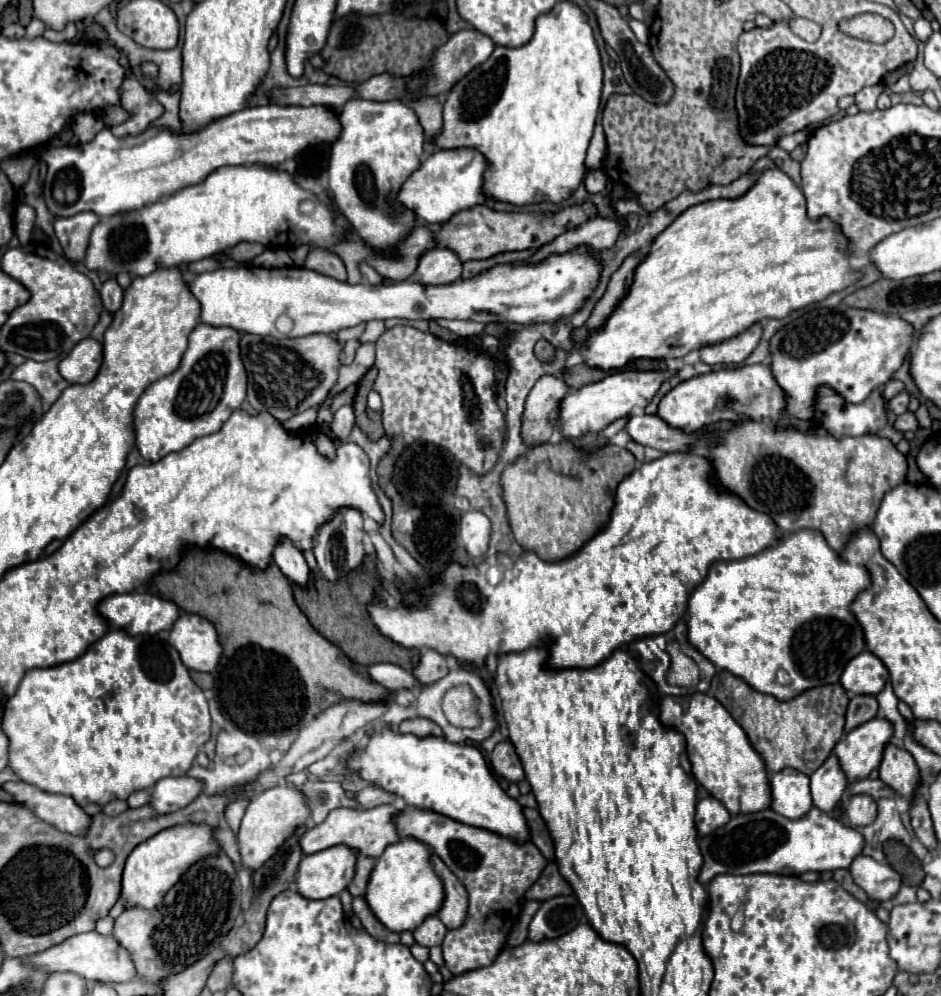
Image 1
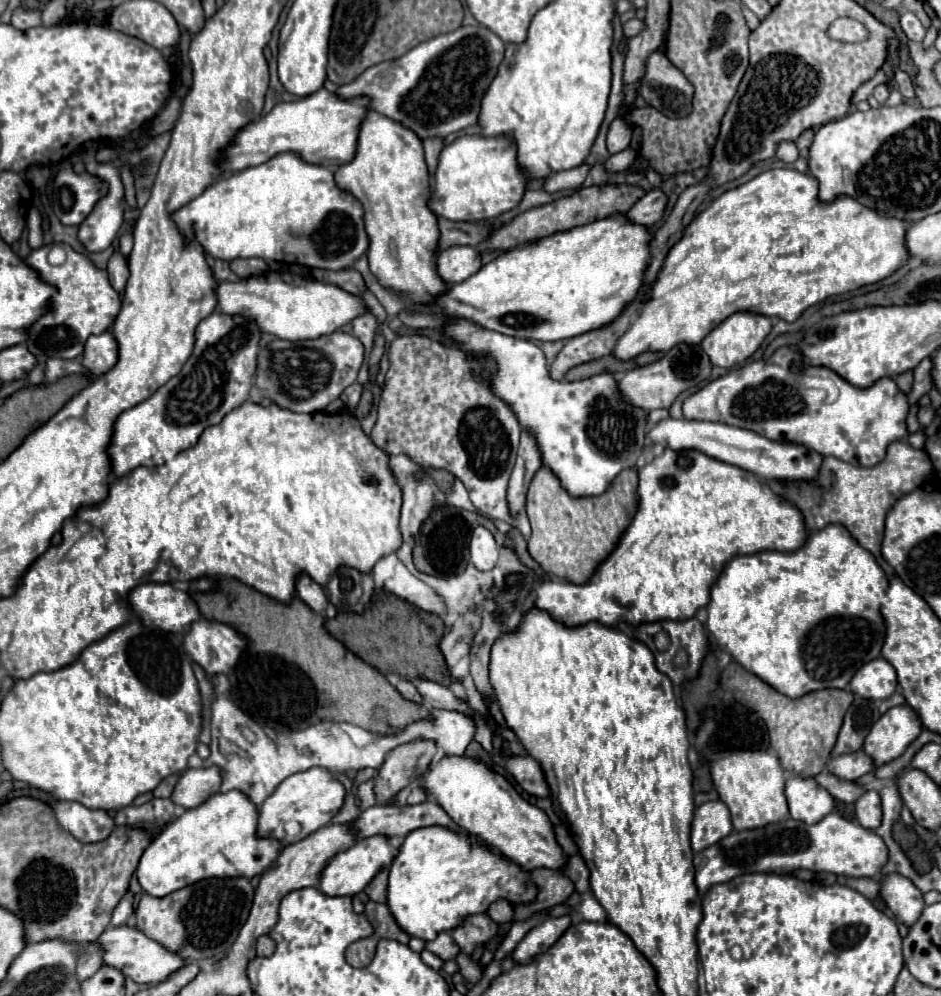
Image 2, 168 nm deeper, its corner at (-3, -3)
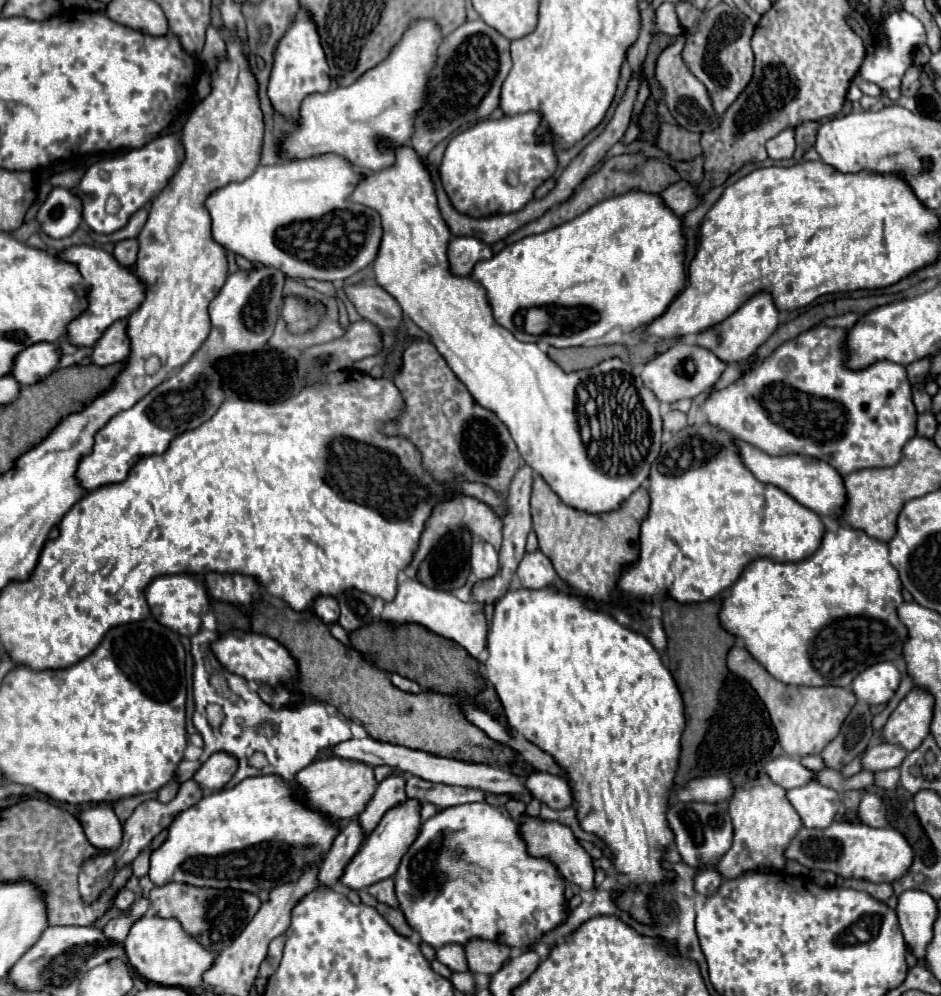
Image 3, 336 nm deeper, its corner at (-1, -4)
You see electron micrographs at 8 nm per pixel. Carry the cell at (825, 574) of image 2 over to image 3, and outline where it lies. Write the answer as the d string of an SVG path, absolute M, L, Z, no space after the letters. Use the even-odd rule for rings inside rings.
M837 526L835 532L827 532L819 550L801 560L801 562L775 562L771 558L759 558L755 562L751 562L741 578L731 586L727 598L723 600L723 608L719 612L719 618L721 618L721 624L735 636L743 638L745 642L745 648L767 668L767 672L771 676L775 676L777 680L785 682L785 684L795 684L795 686L851 686L853 678L863 672L865 668L869 668L871 664L879 664L879 662L895 662L895 660L901 660L903 658L903 642L907 640L907 626L899 620L897 616L897 608L899 604L903 604L903 596L901 596L901 580L899 580L899 574L897 570L891 566L889 562L889 548L887 548L887 542L881 542L877 538L871 538L867 536L863 530L855 530L851 526Z

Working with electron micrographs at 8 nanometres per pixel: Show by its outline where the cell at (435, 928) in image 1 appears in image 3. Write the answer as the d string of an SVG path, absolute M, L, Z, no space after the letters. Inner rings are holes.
M447 944L437 950L437 960L445 964L451 972L467 972L469 964L465 958L465 950L459 944Z

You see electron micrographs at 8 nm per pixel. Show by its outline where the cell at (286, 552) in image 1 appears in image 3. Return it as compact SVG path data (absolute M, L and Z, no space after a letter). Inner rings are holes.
M323 596L323 598L315 598L313 604L315 614L325 622L325 624L335 624L339 620L339 604L335 598L331 596Z

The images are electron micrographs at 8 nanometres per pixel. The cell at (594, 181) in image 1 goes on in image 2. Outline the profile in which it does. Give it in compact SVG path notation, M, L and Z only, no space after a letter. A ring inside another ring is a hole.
M625 149L625 151L617 153L617 155L611 155L605 161L605 171L609 171L609 173L623 173L623 171L629 169L633 159L635 159L635 151L633 149Z

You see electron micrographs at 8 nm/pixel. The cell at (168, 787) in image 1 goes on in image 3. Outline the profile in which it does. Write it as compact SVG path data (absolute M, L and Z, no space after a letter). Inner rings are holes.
M215 752L199 768L199 772L193 776L193 780L197 780L201 784L201 788L221 790L231 780L231 776L235 774L237 766L239 766L237 758L231 756L229 752Z

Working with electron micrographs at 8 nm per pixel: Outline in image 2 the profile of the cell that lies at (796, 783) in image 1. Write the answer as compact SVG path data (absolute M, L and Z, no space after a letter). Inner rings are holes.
M791 775L785 783L785 797L793 819L807 825L821 821L835 807L835 799L815 779Z

